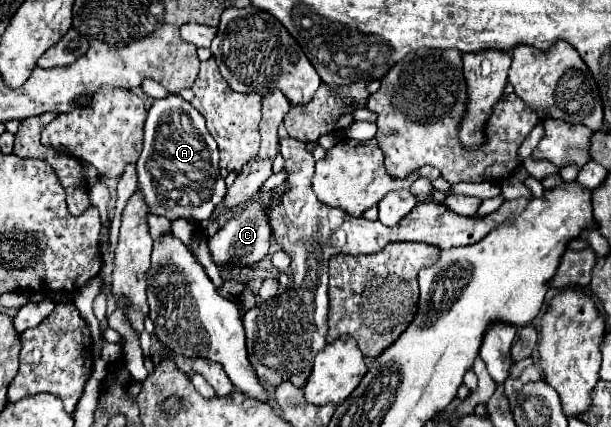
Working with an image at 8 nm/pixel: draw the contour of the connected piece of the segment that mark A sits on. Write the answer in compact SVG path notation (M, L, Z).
M180 95L154 99L154 103L150 105L148 119L144 125L144 147L142 147L142 155L136 161L136 171L138 171L138 191L142 193L150 213L162 215L166 219L186 217L196 221L206 221L226 195L226 185L218 169L216 141L206 131L204 117Z

